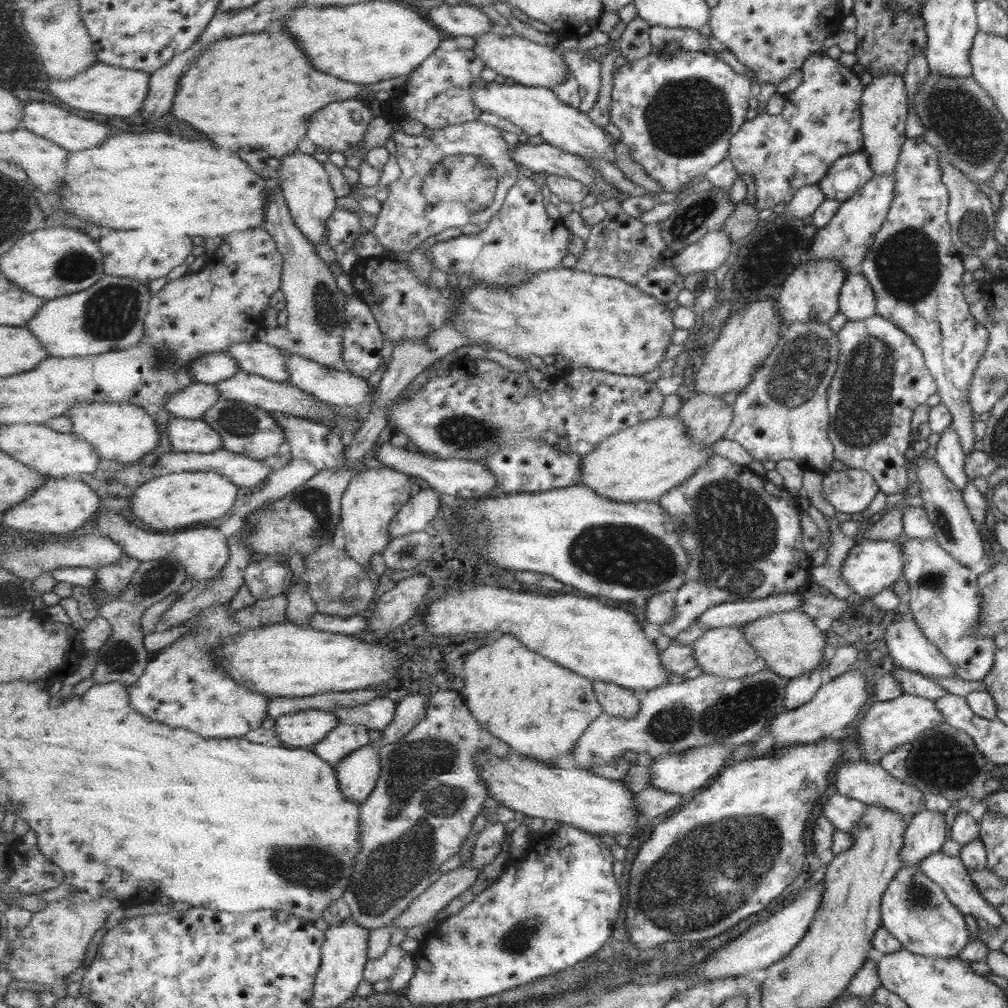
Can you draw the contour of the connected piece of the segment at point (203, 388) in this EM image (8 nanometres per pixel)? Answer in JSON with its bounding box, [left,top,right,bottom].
[163,382,222,419]

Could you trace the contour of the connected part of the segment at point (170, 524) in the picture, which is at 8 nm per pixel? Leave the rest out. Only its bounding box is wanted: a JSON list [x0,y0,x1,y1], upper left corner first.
[131,471,239,532]

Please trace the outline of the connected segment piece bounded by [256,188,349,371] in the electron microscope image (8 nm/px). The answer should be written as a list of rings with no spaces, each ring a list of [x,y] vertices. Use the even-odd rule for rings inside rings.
[[[271,188],[269,194],[267,222],[263,224],[263,228],[274,236],[284,258],[282,292],[286,297],[285,312],[288,313],[288,323],[285,327],[265,327],[259,330],[256,340],[285,349],[287,352],[298,353],[299,356],[315,360],[331,370],[344,370],[343,336],[345,328],[349,326],[345,311],[347,295],[339,289],[337,278],[329,265],[323,258],[319,258],[315,245],[294,221],[284,194],[275,188]]]

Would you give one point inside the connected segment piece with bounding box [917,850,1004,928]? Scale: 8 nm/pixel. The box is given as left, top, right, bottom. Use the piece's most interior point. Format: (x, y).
(948, 872)

